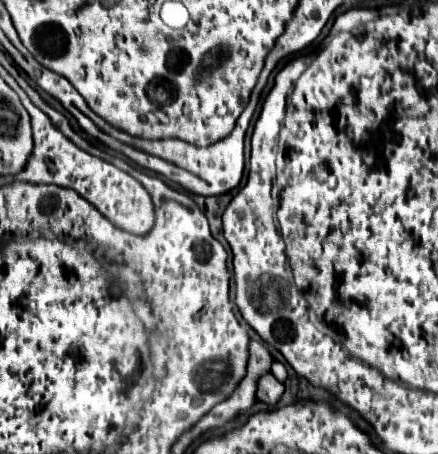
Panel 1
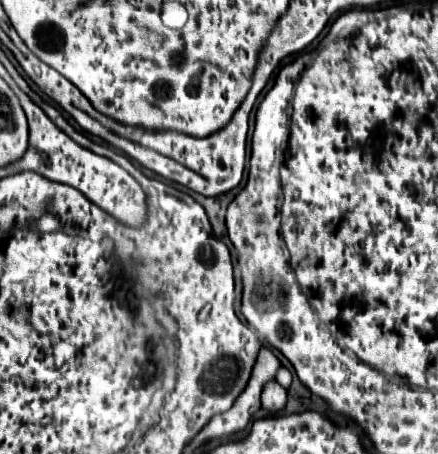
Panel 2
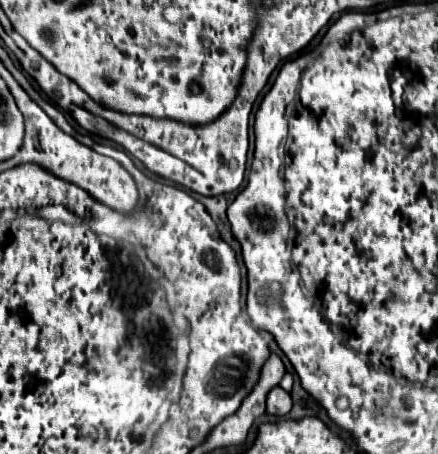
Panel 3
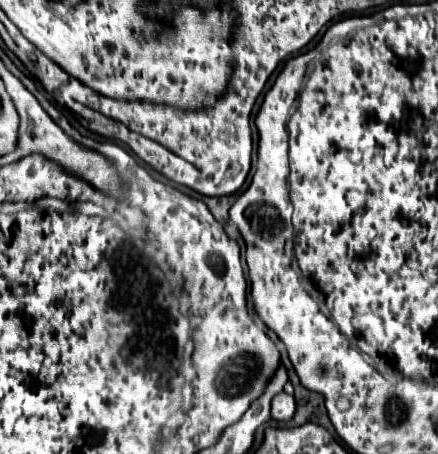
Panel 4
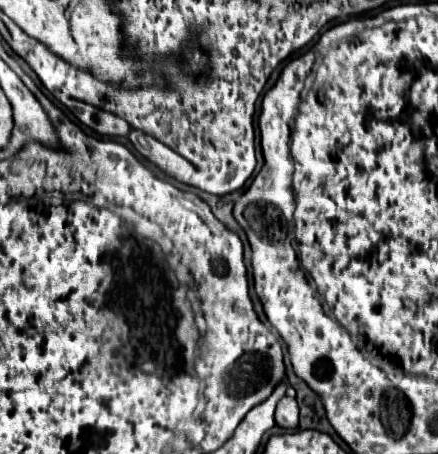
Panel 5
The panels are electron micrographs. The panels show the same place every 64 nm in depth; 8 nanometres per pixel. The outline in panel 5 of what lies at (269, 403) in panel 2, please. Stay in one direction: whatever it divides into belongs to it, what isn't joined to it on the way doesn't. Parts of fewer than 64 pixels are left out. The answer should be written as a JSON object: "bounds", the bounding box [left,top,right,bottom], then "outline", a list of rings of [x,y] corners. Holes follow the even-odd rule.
{"bounds":[276,396,298,428],"outline":[[[284,396],[276,404],[276,424],[282,428],[296,428],[298,426],[298,404],[294,398]]]}

